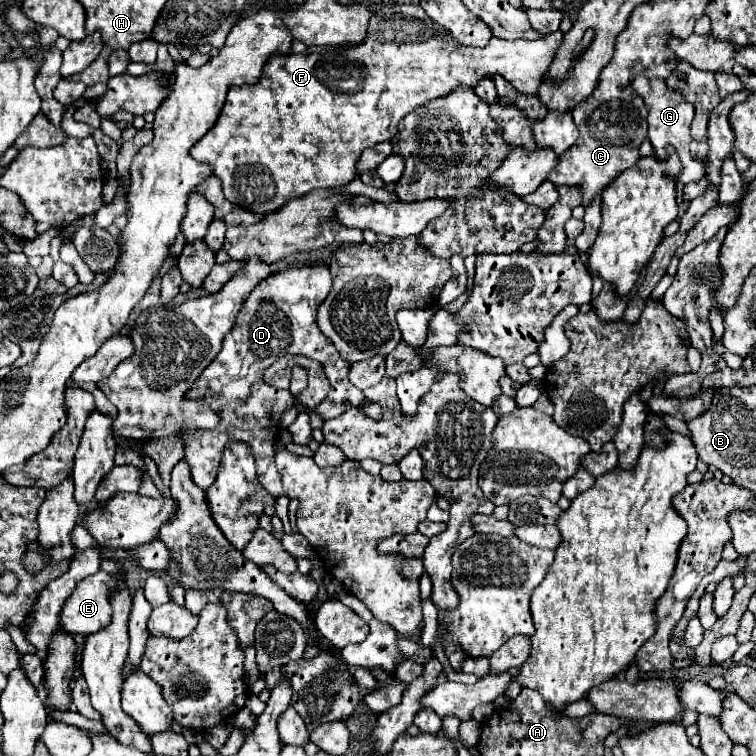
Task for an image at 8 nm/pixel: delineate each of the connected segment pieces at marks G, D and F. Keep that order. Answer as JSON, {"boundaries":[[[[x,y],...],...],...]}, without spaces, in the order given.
{"boundaries":[[[[635,76],[633,80],[633,88],[635,92],[639,92],[639,96],[643,96],[647,110],[649,110],[649,140],[655,148],[655,158],[659,160],[667,160],[669,158],[669,146],[677,152],[683,168],[679,170],[679,174],[675,176],[677,184],[687,184],[687,182],[697,182],[705,176],[705,164],[699,162],[691,150],[691,122],[693,122],[693,104],[689,104],[687,100],[683,100],[683,96],[679,96],[679,92],[669,90],[667,84],[659,78],[647,78],[647,76]]],[[[291,266],[283,272],[269,274],[253,288],[253,292],[243,302],[243,308],[239,310],[233,330],[223,340],[221,352],[201,372],[201,376],[187,392],[187,398],[201,400],[221,418],[219,426],[213,430],[183,428],[185,444],[183,460],[189,464],[191,478],[199,488],[207,490],[215,482],[215,474],[223,454],[223,444],[231,440],[241,440],[247,442],[253,450],[257,462],[257,476],[263,488],[275,498],[285,494],[273,456],[277,446],[279,416],[287,408],[293,407],[295,400],[289,389],[275,389],[263,382],[265,368],[269,368],[269,364],[273,364],[277,358],[285,354],[301,354],[323,364],[323,370],[331,384],[331,392],[317,407],[315,413],[324,421],[337,418],[349,408],[357,408],[359,404],[365,404],[365,412],[369,416],[373,418],[381,416],[381,408],[365,400],[363,392],[349,382],[351,364],[339,356],[335,346],[321,334],[317,326],[317,308],[327,298],[329,290],[331,274],[327,266],[301,266],[301,268]]],[[[383,4],[381,10],[377,10],[377,16],[373,18],[373,40],[367,40],[363,44],[357,46],[357,62],[351,66],[345,56],[341,54],[325,54],[325,52],[317,52],[317,48],[313,48],[315,52],[309,52],[307,56],[305,54],[291,54],[291,56],[273,56],[265,68],[263,68],[263,76],[259,80],[257,86],[235,86],[229,90],[227,94],[227,100],[225,100],[225,106],[219,114],[219,120],[215,122],[215,126],[191,148],[191,156],[199,162],[205,162],[213,168],[213,174],[221,178],[223,182],[223,194],[227,200],[231,200],[233,204],[239,204],[241,208],[247,208],[249,212],[255,212],[255,214],[271,214],[271,212],[277,212],[279,208],[283,208],[291,198],[301,198],[305,194],[309,194],[311,190],[317,190],[317,188],[337,188],[337,186],[345,186],[349,184],[351,180],[357,178],[357,160],[361,156],[361,152],[365,148],[371,148],[379,142],[385,142],[385,140],[391,140],[395,138],[395,134],[399,132],[399,122],[411,114],[415,108],[419,106],[425,106],[427,102],[435,100],[435,98],[441,98],[441,96],[447,96],[449,92],[453,92],[457,86],[471,86],[475,88],[483,78],[495,78],[495,76],[503,76],[507,82],[511,82],[519,92],[523,94],[537,94],[539,86],[543,84],[543,80],[551,80],[549,76],[549,66],[563,42],[563,32],[553,32],[553,34],[547,34],[547,36],[541,36],[537,40],[505,40],[505,38],[491,38],[489,44],[485,48],[465,48],[465,46],[455,46],[453,42],[449,40],[443,40],[443,36],[447,36],[443,30],[439,30],[431,20],[429,16],[425,16],[423,8],[421,6],[413,6],[413,4],[393,4],[387,6]]]]}

